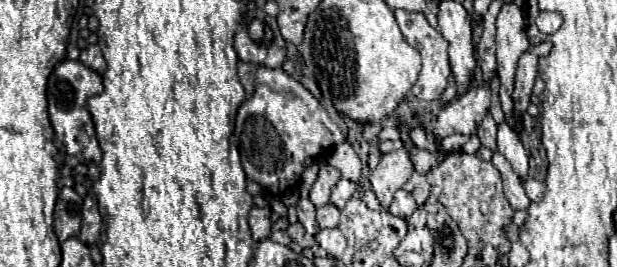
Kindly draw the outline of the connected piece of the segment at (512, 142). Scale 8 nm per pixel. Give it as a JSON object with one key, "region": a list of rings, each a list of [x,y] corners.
{"region":[[[507,121],[499,123],[499,127],[497,127],[497,151],[511,163],[511,167],[517,175],[527,177],[527,171],[529,171],[527,153],[523,149],[519,135],[509,127]]]}

